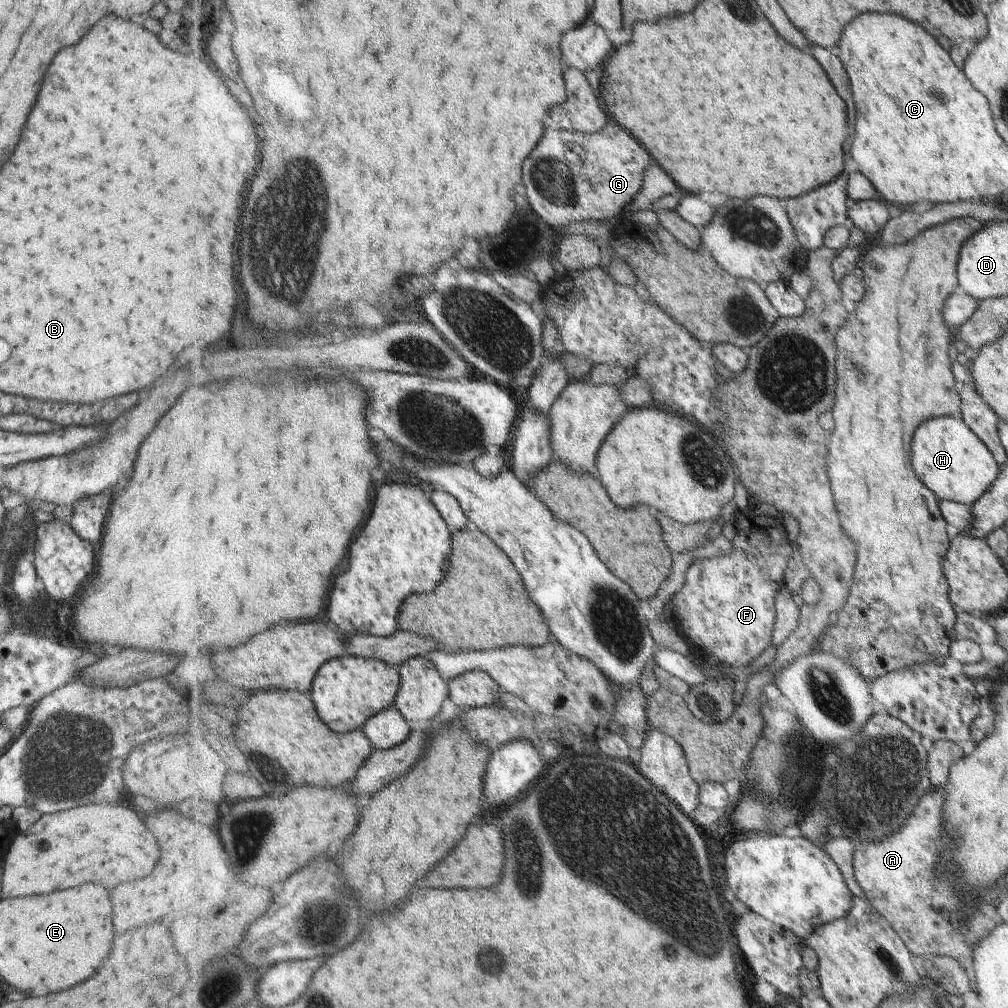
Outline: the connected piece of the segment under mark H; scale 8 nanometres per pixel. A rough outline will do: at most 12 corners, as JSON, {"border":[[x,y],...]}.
{"border":[[957,416],[923,422],[911,464],[939,502],[971,506],[998,478]]}

